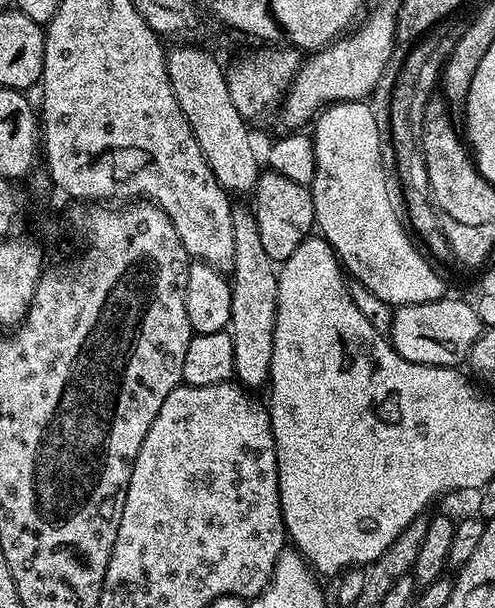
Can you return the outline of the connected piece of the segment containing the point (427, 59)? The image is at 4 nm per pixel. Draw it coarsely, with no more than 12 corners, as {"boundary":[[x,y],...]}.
{"boundary":[[436,23],[392,82],[388,126],[407,221],[428,206],[412,118],[430,106],[465,27]]}

